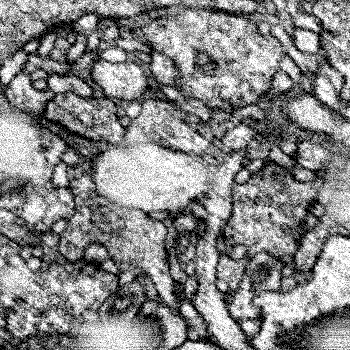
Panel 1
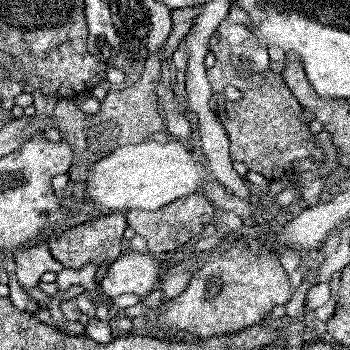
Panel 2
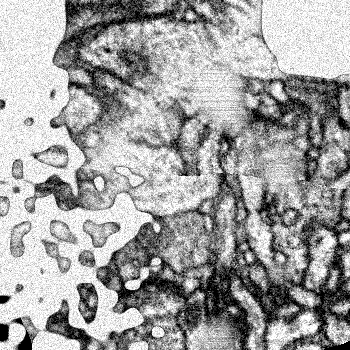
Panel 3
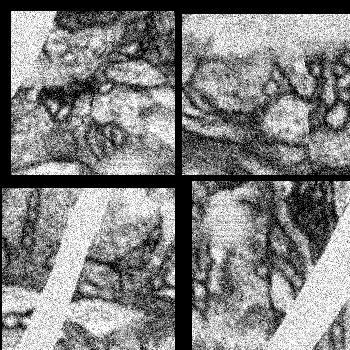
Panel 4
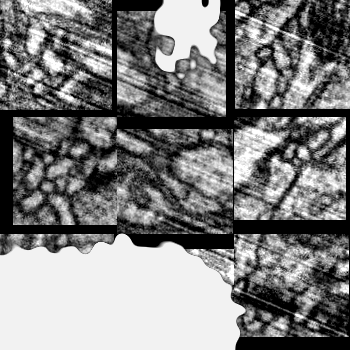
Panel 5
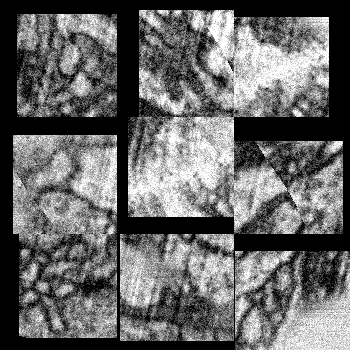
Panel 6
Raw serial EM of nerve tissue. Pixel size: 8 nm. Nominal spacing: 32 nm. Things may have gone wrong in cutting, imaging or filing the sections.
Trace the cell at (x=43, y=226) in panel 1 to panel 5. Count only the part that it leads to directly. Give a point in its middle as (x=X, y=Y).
(x=216, y=80)

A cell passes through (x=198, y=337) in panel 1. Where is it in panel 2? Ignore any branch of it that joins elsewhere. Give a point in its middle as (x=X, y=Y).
(x=182, y=19)

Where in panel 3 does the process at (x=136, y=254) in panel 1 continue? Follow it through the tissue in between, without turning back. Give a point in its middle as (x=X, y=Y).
(x=182, y=241)

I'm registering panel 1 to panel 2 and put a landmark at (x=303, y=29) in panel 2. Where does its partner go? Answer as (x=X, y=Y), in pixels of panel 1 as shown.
(x=317, y=308)

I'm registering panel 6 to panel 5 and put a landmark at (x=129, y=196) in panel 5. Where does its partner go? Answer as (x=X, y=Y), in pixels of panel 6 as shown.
(x=162, y=85)

